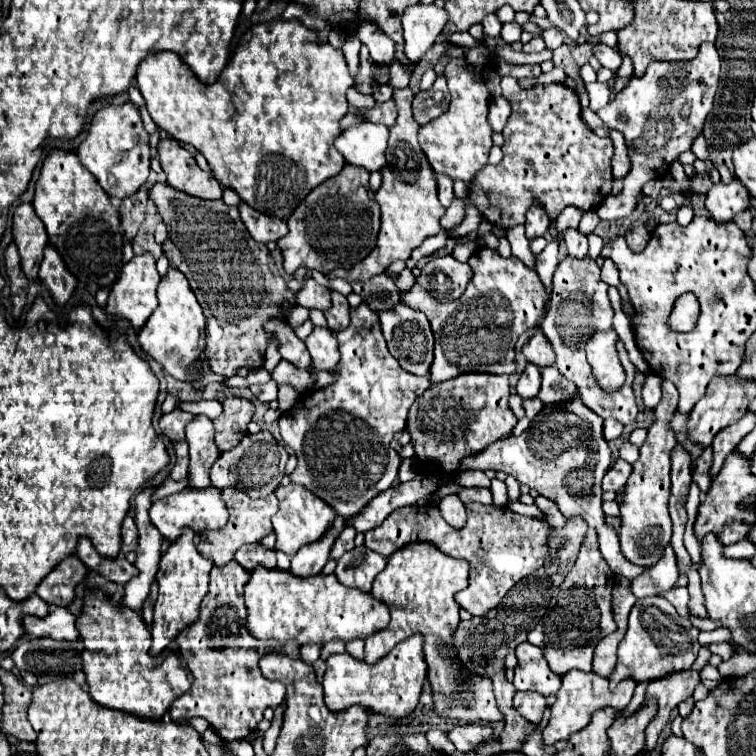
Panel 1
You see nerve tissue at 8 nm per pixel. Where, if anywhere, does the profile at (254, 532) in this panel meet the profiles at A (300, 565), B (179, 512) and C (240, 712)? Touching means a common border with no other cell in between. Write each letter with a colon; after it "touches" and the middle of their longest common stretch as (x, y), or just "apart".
A: apart
B: touches (227, 518)
C: touches (223, 564)

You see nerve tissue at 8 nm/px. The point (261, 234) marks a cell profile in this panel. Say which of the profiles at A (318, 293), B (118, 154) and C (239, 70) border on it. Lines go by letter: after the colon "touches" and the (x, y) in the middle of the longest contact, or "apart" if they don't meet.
A: apart
B: apart
C: touches (262, 212)

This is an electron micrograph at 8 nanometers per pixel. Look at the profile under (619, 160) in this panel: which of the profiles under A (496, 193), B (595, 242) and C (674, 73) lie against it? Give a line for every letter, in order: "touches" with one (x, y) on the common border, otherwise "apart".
A: touches (612, 156)
B: apart
C: touches (626, 148)

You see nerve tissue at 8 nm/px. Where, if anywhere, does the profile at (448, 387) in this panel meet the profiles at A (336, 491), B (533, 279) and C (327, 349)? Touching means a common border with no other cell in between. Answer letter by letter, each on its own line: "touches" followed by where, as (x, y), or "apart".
A: touches (414, 403)
B: touches (471, 372)
C: apart

